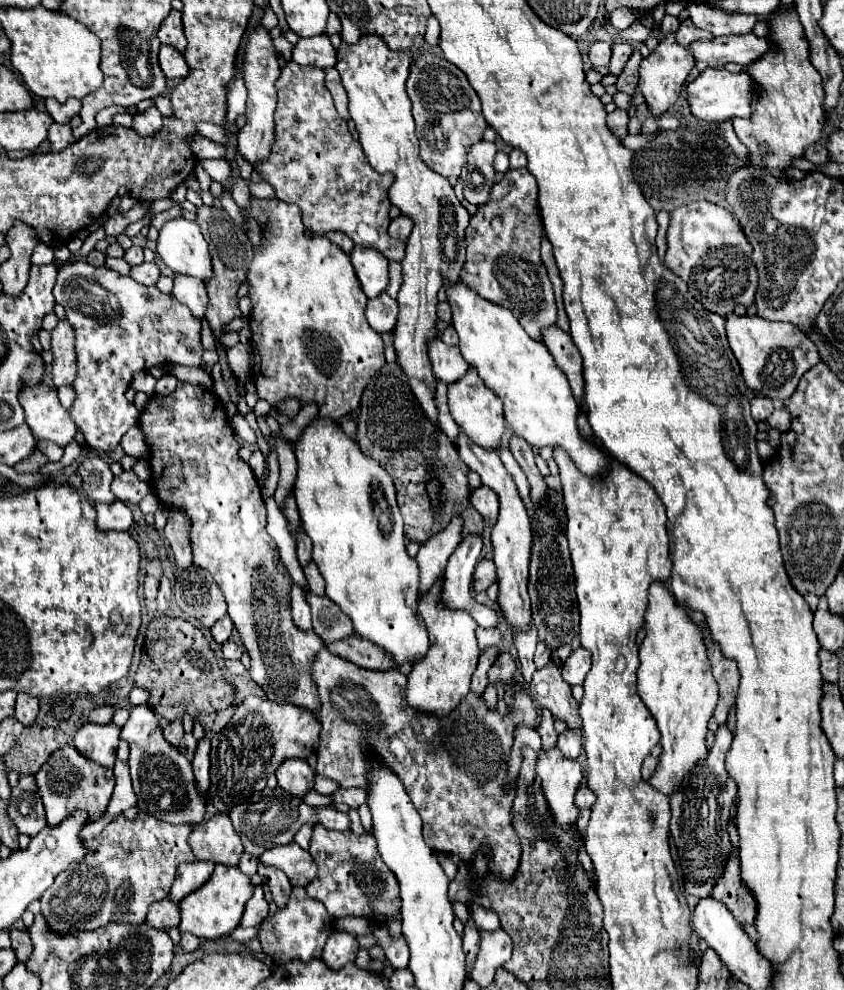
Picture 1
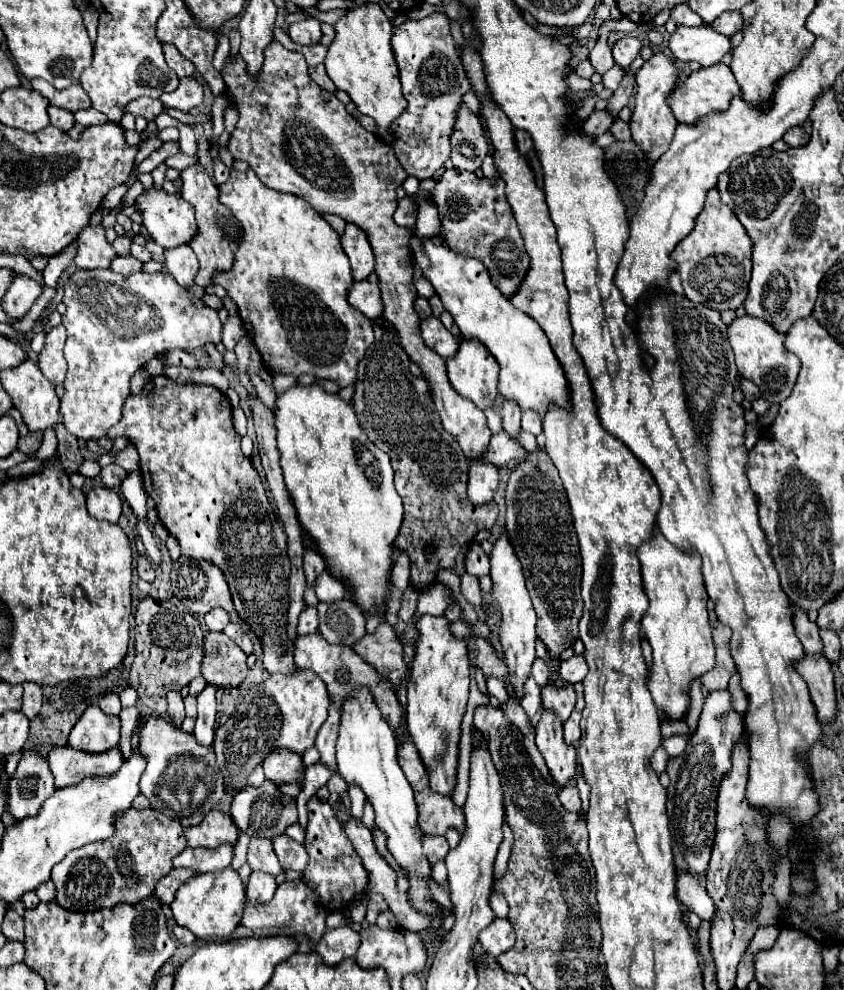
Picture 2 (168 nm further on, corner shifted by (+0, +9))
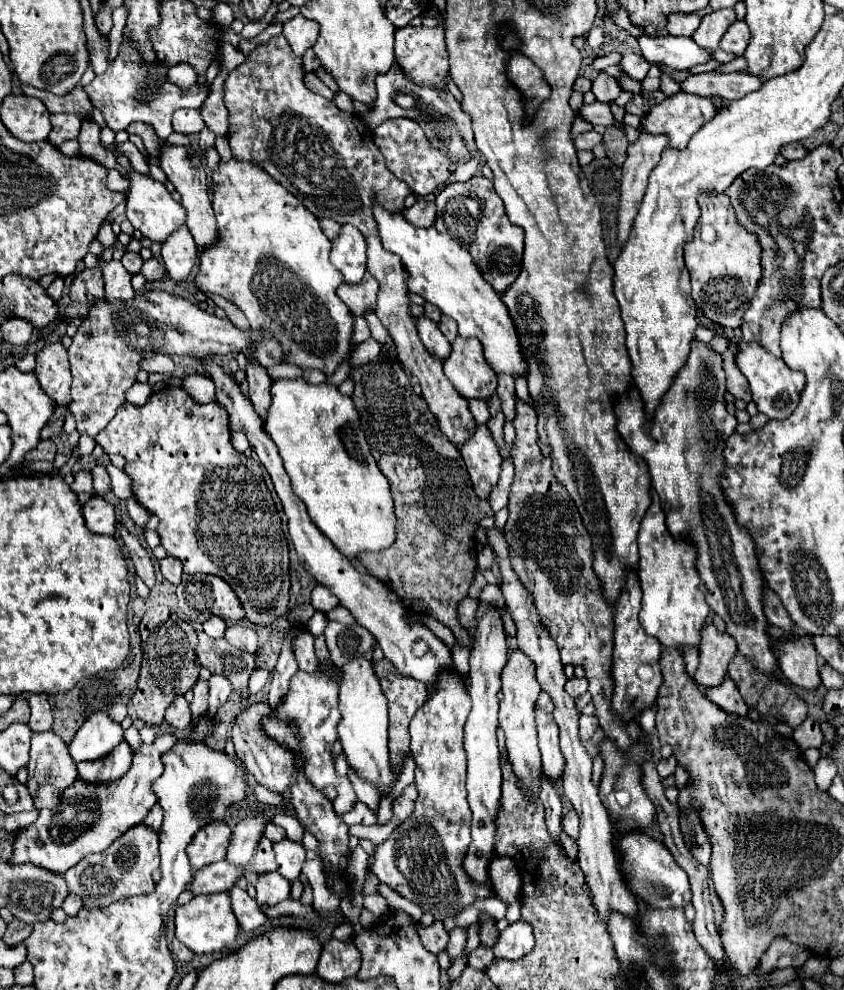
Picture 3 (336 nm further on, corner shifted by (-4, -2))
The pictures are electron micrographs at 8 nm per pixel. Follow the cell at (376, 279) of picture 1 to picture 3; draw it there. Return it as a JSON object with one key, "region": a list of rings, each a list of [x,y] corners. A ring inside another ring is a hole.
{"region":[[[343,225],[331,247],[331,263],[343,273],[345,283],[359,283],[367,273],[365,239],[353,225]]]}

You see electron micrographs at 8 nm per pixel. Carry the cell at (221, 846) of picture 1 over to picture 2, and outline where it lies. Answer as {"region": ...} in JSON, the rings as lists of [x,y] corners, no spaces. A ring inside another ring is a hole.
{"region":[[[211,810],[201,824],[187,828],[185,836],[191,848],[217,848],[221,844],[235,844],[239,828],[233,824],[229,814]]]}

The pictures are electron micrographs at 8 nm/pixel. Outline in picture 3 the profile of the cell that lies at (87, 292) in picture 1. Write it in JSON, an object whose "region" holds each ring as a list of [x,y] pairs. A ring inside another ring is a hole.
{"region":[[[149,291],[147,295],[137,295],[131,301],[97,301],[87,315],[87,321],[77,329],[73,335],[73,345],[69,347],[69,363],[73,373],[73,387],[71,387],[71,413],[77,421],[77,431],[81,435],[97,437],[99,431],[107,427],[113,419],[115,411],[125,403],[125,391],[135,383],[135,375],[139,371],[139,361],[153,357],[157,353],[163,355],[191,355],[191,357],[213,357],[213,355],[227,355],[227,353],[247,353],[253,351],[253,357],[269,369],[271,365],[283,363],[285,351],[269,335],[269,331],[241,331],[235,327],[227,317],[219,319],[207,311],[201,311],[197,305],[189,303],[187,299],[169,295],[165,291]]]}

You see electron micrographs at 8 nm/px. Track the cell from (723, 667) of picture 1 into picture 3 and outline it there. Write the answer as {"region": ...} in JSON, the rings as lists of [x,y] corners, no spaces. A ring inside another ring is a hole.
{"region":[[[707,623],[701,629],[699,643],[699,667],[693,679],[703,687],[715,687],[723,681],[727,673],[727,665],[737,653],[737,643],[731,635],[719,633],[713,623]]]}

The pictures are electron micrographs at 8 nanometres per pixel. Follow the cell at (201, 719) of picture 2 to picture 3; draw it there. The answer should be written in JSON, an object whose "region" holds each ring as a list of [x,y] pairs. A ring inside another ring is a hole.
{"region":[[[213,673],[209,679],[209,711],[217,713],[231,693],[233,693],[233,687],[229,679],[225,679],[225,675],[221,673]]]}

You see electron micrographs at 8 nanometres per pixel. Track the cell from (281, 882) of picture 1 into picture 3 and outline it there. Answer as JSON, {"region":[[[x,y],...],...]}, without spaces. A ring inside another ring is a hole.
{"region":[[[261,837],[261,843],[257,845],[257,851],[253,855],[253,869],[257,875],[277,871],[275,855],[273,855],[273,843],[267,837]]]}

